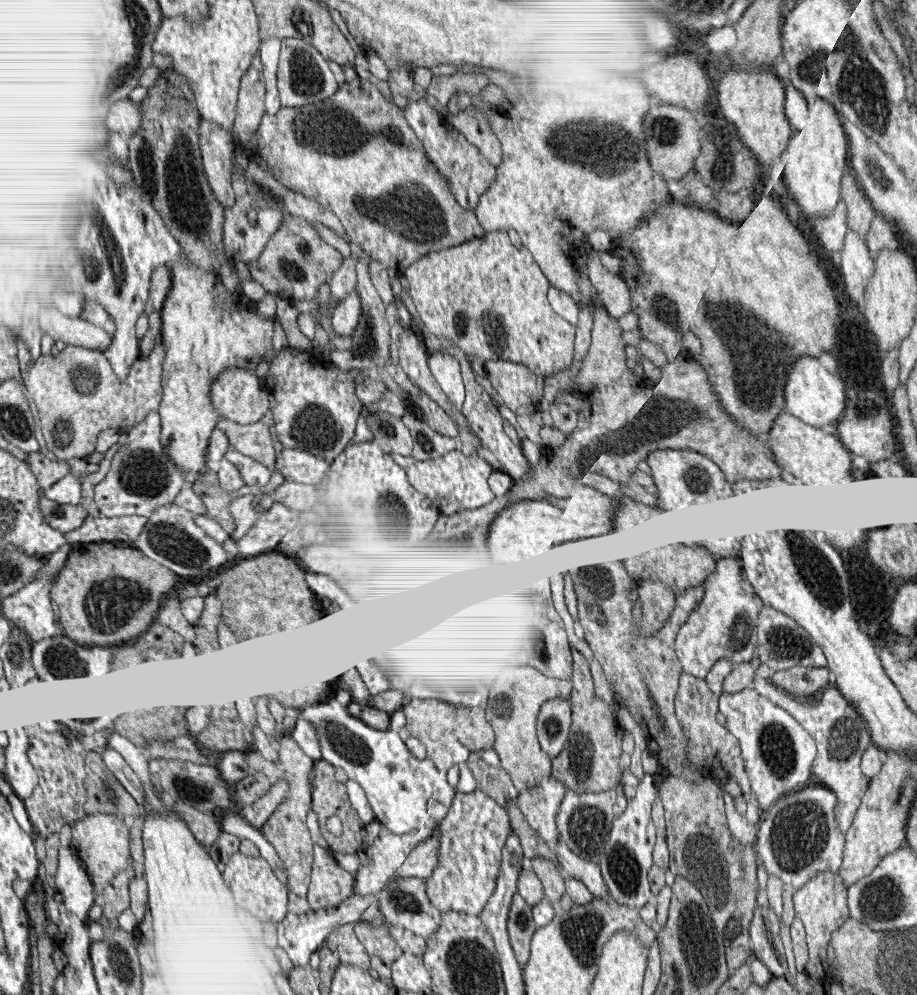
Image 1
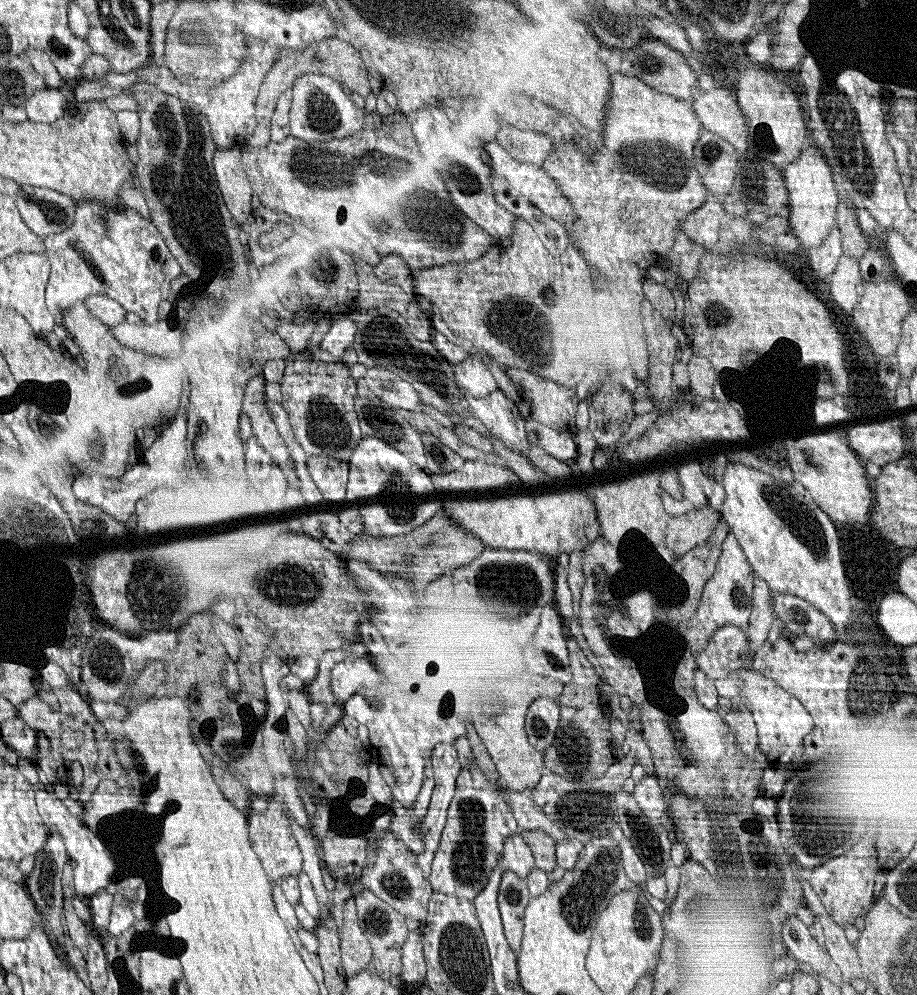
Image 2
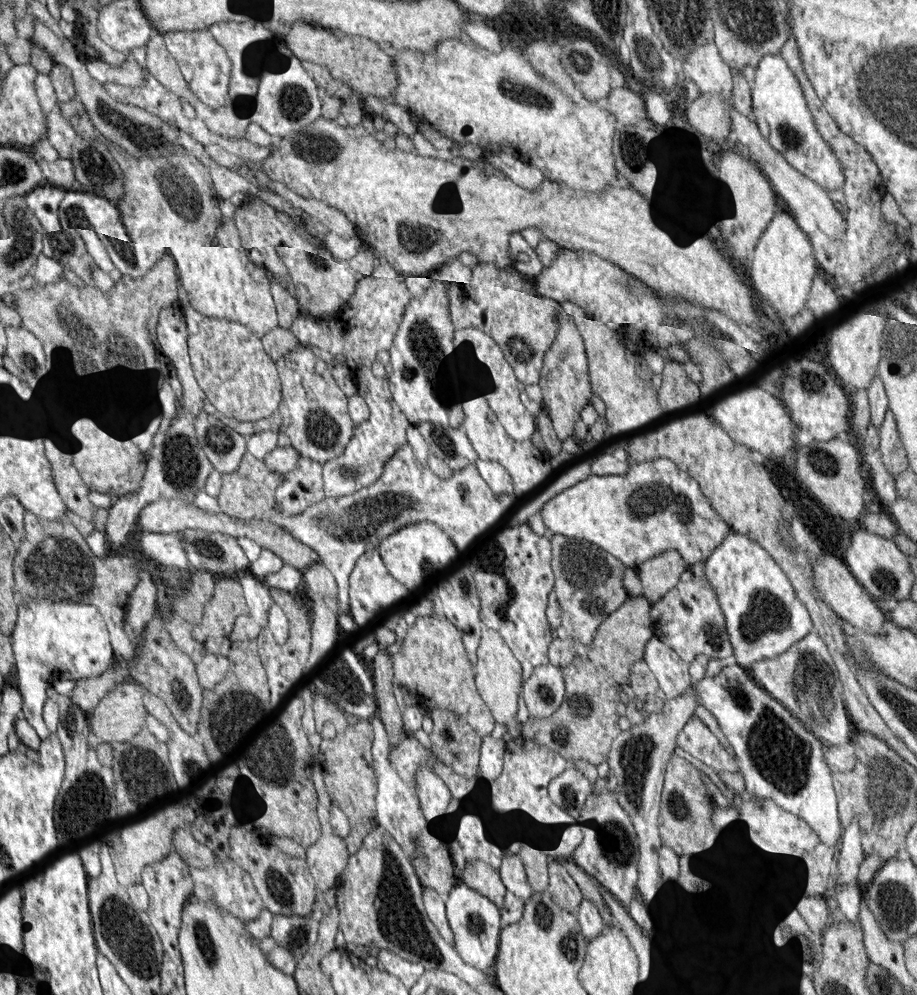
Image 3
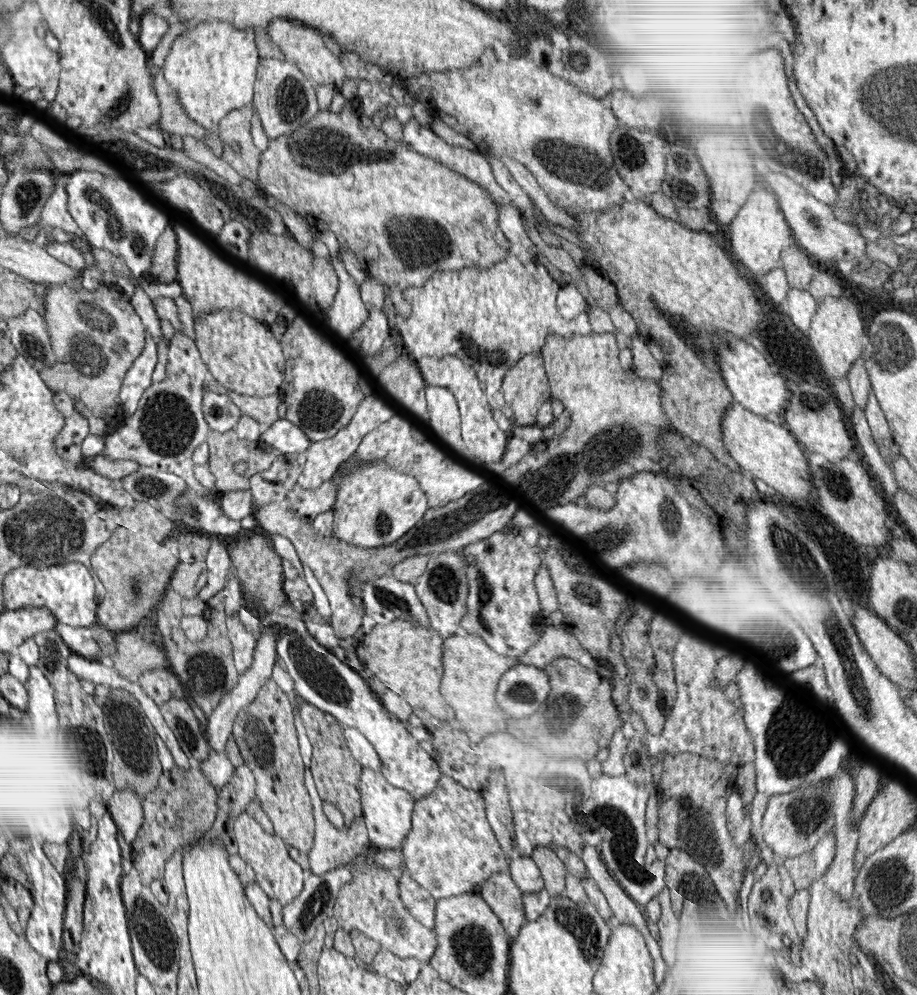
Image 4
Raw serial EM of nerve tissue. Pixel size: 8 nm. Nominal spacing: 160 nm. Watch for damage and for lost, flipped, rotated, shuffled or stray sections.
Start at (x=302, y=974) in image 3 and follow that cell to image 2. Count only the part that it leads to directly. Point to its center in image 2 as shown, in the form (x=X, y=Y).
(x=329, y=953)

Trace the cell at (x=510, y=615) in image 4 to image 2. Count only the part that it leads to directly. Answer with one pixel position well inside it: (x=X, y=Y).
(x=548, y=655)

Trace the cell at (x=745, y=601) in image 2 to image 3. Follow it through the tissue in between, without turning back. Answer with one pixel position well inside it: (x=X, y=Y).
(x=690, y=620)

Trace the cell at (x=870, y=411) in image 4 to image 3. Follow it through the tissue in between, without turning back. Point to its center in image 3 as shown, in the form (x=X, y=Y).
(x=893, y=451)

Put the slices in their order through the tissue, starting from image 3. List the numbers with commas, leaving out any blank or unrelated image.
3, 4, 1, 2

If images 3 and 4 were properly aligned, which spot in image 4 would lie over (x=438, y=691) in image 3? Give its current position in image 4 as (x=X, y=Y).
(x=392, y=675)

